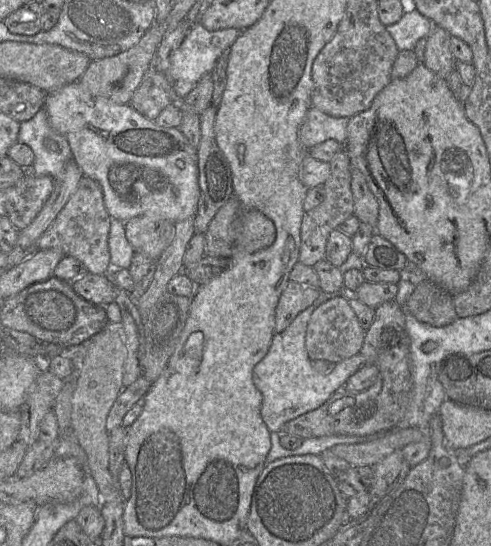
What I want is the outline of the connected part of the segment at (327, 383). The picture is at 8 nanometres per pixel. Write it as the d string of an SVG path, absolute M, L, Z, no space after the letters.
M309 306L284 331L275 333L268 353L253 369L253 382L263 397L261 416L270 432L281 433L286 422L320 407L336 391L344 389L347 379L364 365L364 356L358 353L337 363L328 374L314 369L305 338L310 317L318 306Z

